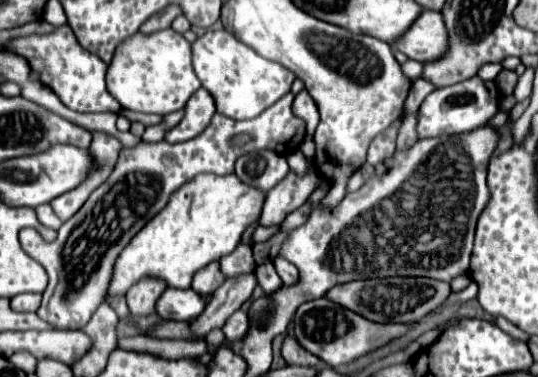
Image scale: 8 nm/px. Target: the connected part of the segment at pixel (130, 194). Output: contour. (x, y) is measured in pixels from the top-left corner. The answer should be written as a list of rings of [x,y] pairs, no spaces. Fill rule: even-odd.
[[[289,92],[257,118],[241,122],[223,114],[215,114],[203,134],[181,144],[167,144],[161,140],[155,144],[139,142],[135,148],[123,148],[111,176],[87,198],[73,218],[61,224],[55,242],[45,244],[37,230],[23,228],[19,232],[23,250],[39,260],[49,274],[49,286],[45,288],[43,302],[37,310],[45,312],[45,322],[55,330],[81,330],[103,302],[111,268],[123,246],[127,246],[129,240],[167,206],[171,194],[183,184],[191,182],[203,172],[213,172],[217,176],[233,174],[235,160],[255,150],[271,148],[283,156],[297,150],[305,138],[305,124],[291,112],[291,102],[293,94]],[[241,132],[253,136],[251,144],[245,144],[243,148],[231,148],[227,140]]]

